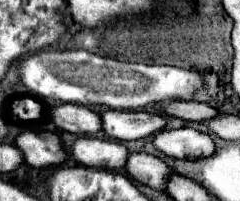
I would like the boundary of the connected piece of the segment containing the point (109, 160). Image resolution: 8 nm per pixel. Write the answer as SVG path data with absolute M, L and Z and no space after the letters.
M85 136L71 144L69 156L75 158L83 166L105 168L105 170L121 170L127 164L129 150L127 146L97 136Z

